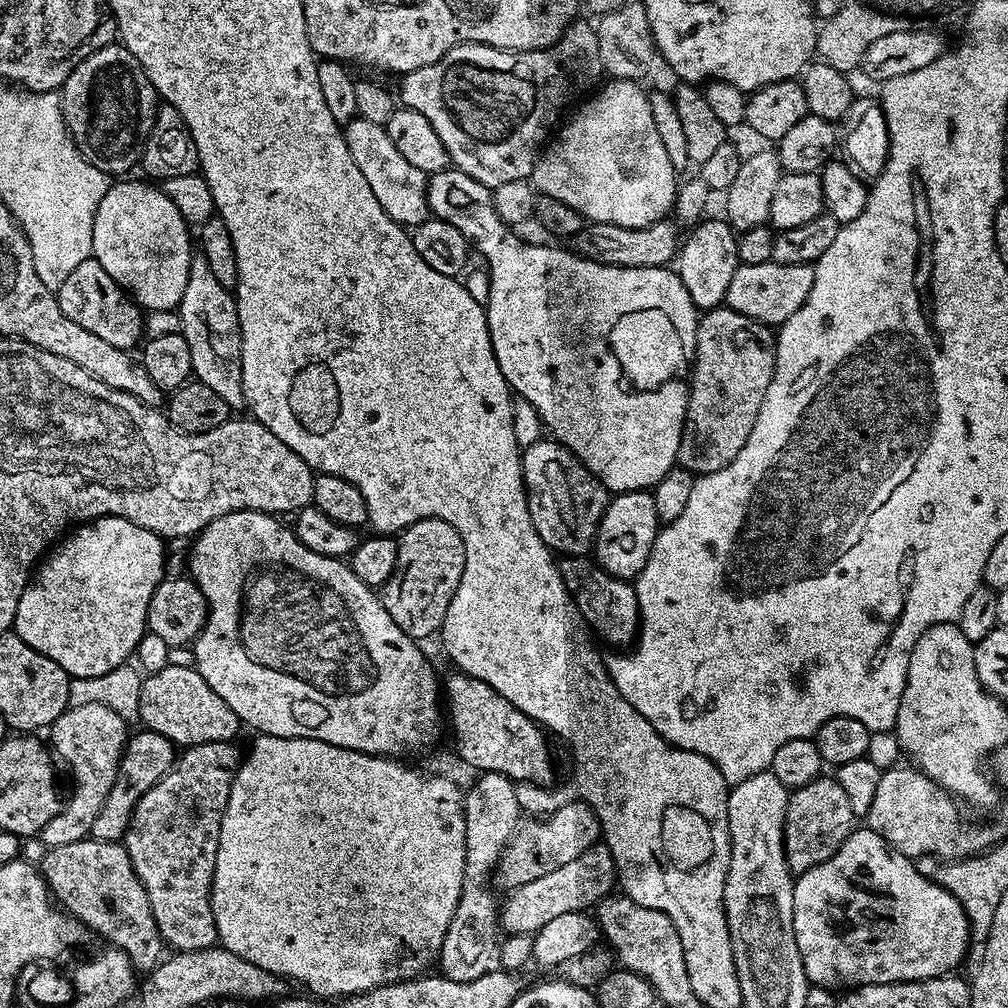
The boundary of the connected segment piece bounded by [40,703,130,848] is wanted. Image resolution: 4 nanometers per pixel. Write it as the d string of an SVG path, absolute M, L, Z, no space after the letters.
M102 703L67 707L52 722L49 731L51 749L70 766L76 780L76 789L69 800L67 797L61 812L55 815L40 833L40 839L48 848L69 845L70 842L85 839L91 833L98 810L105 804L106 796L110 794L114 778L117 777L121 754L130 735L128 722Z

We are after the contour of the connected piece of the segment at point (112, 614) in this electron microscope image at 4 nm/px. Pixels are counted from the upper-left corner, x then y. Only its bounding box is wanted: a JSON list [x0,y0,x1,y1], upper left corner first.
[14,516,166,678]

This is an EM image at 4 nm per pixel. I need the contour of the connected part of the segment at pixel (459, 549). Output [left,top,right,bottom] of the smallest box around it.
[379,516,466,642]

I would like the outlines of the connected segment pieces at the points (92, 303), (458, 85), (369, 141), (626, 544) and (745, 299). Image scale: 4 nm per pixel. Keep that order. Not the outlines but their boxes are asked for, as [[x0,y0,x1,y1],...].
[[58,258,146,350],[398,18,603,189],[342,118,429,226],[595,491,661,581],[724,259,815,324]]

